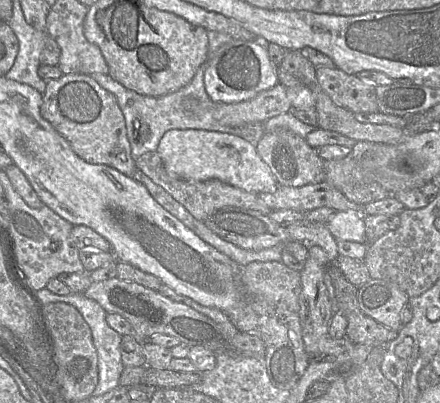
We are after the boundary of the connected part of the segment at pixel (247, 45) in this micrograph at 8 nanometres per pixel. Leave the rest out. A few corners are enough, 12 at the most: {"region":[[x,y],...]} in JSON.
{"region":[[261,40],[213,54],[204,87],[214,102],[249,100],[278,84]]}

